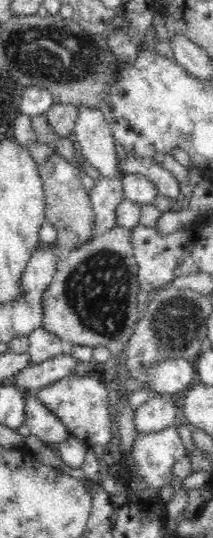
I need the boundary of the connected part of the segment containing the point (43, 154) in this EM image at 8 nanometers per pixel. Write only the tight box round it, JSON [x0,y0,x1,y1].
[24,141,94,248]

